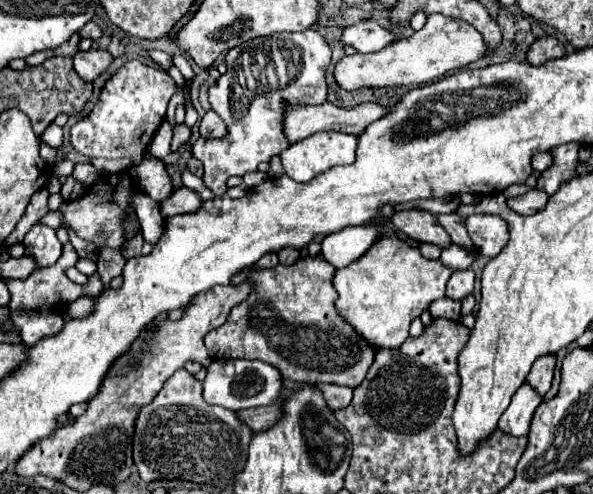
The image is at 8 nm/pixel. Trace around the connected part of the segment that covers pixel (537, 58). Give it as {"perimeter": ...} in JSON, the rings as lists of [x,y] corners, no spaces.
{"perimeter":[[[544,35],[540,39],[536,39],[530,49],[528,49],[528,63],[530,65],[542,65],[550,59],[558,59],[562,57],[566,51],[564,51],[564,45],[556,39],[556,37],[550,37],[550,35]]]}

